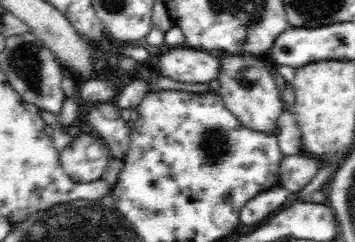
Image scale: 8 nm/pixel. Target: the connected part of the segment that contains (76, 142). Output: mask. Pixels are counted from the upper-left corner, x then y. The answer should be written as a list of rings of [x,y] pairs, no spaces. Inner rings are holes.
[[[78,136],[59,152],[60,164],[74,182],[98,180],[111,158],[111,152],[98,136]]]

